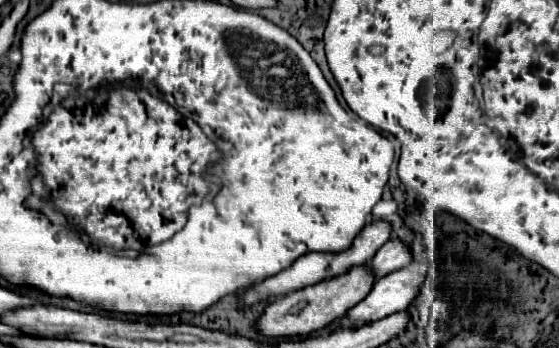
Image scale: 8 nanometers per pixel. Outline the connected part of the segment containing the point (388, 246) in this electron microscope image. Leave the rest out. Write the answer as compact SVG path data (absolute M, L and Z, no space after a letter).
M391 239L375 253L375 257L369 265L373 267L377 277L383 277L391 271L397 271L397 269L409 265L411 261L413 261L411 247L399 239Z

